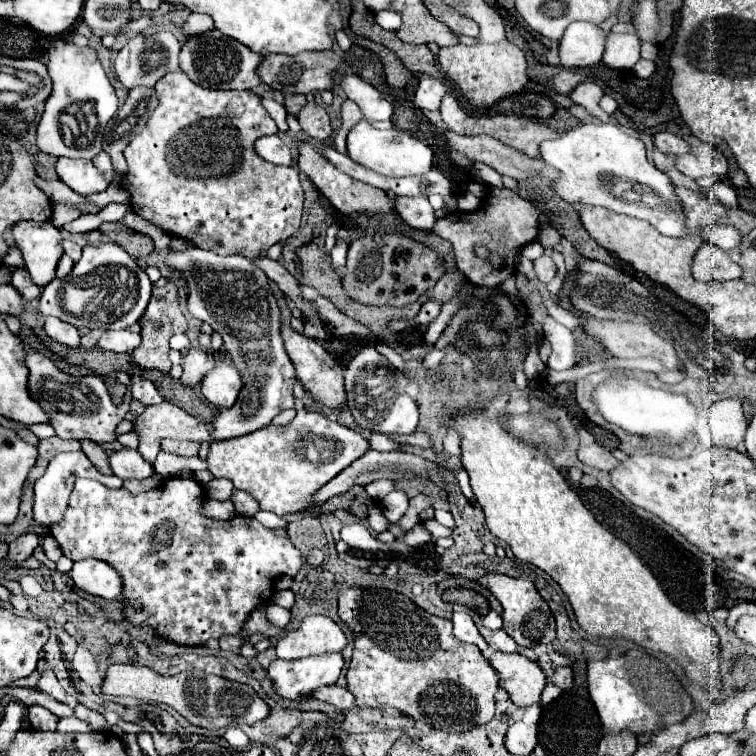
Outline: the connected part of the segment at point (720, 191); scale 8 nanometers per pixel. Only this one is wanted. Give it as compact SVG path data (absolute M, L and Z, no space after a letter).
M715 182L713 186L711 186L711 192L727 206L731 206L731 208L739 208L737 206L737 194L735 194L735 190L729 186L729 184L725 184L725 182Z

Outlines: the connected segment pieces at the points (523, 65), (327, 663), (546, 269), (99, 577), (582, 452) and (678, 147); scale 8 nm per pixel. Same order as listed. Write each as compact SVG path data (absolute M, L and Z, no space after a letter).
M507 38L499 44L473 44L473 46L449 46L441 48L437 54L439 68L461 88L465 98L473 106L493 106L501 98L509 94L521 92L529 78L527 78L527 62L521 48L511 44Z
M331 652L331 654L325 654L325 656L307 656L305 660L273 660L267 674L269 678L273 680L273 686L275 686L275 692L283 698L307 698L311 696L311 692L319 686L329 686L329 684L335 684L341 670L343 670L343 656L341 652Z
M543 254L543 256L537 258L533 264L535 264L535 274L537 274L537 278L539 278L541 282L551 282L551 280L555 278L557 266L555 266L555 262L551 260L551 256Z
M79 560L73 564L69 576L81 590L101 598L117 598L123 590L119 572L115 572L115 568L103 560Z
M591 442L591 444L583 444L577 452L579 460L587 466L593 466L593 468L599 468L599 470L605 470L605 472L611 472L613 468L619 466L619 460L603 446L599 446L597 442Z
M669 132L655 134L653 140L655 140L655 146L657 146L661 152L667 152L667 154L675 154L675 156L677 156L677 154L685 154L685 152L691 150L691 146L689 146L683 138L679 138L679 136L675 136L675 134L669 134Z

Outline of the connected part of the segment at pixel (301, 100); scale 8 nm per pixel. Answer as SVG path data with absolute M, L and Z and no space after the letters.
M283 94L285 96L285 108L289 114L299 114L301 106L305 104L305 96L299 94Z

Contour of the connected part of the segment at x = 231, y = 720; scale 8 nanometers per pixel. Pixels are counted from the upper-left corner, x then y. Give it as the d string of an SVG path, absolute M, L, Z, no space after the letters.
M113 664L107 668L101 692L113 696L131 696L155 704L167 704L175 708L179 714L183 714L191 724L197 724L207 730L219 730L233 724L255 724L259 720L265 720L271 712L267 702L249 684L231 682L227 678L203 672L181 672L175 676L161 676L149 666Z

